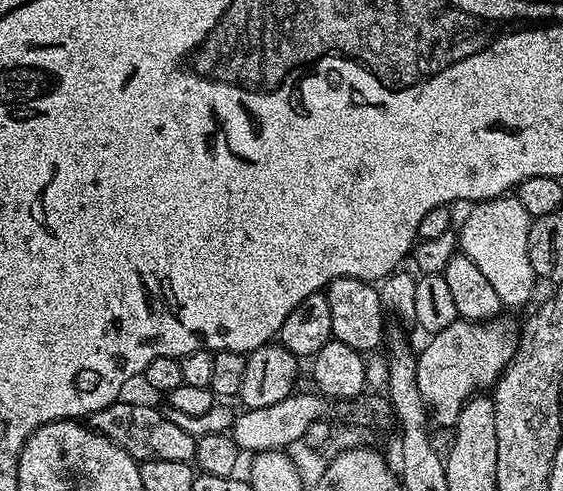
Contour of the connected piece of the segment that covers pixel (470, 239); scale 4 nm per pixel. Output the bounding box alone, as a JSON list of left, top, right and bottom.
[457,197,537,296]

